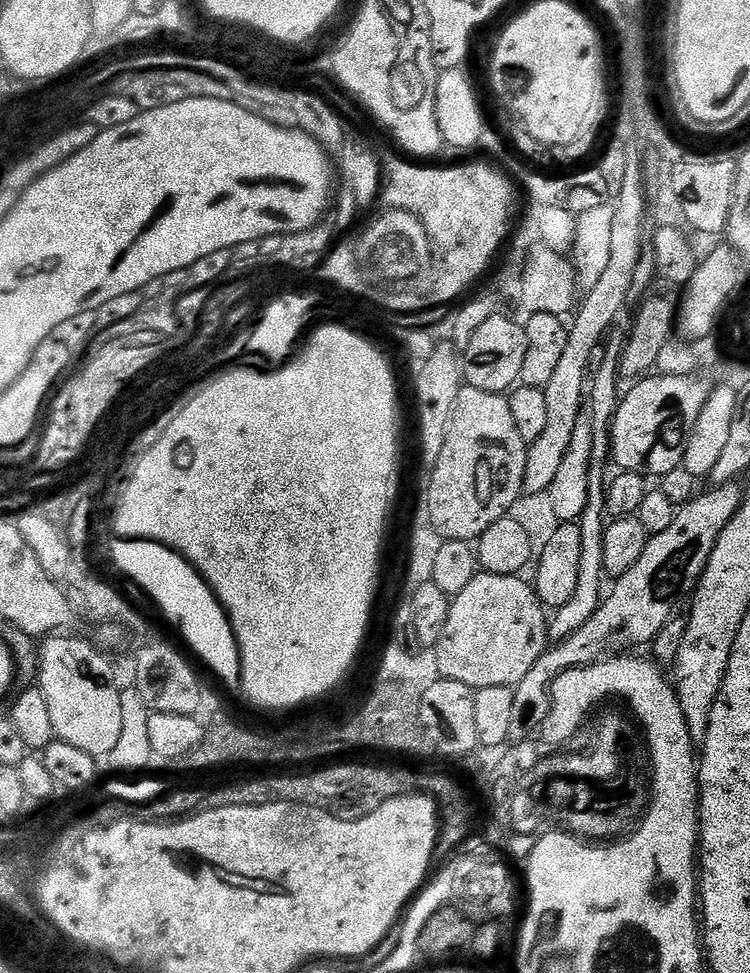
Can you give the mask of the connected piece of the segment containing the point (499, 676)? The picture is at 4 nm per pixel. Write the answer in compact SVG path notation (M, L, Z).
M481 571L470 582L470 586L466 586L466 590L462 590L462 594L451 597L451 601L450 618L446 618L446 630L442 630L442 638L438 641L434 649L438 662L438 670L443 679L462 682L474 690L485 688L486 686L506 686L507 688L511 688L520 684L522 678L526 678L526 674L530 674L530 669L534 667L534 662L538 662L538 658L542 658L542 654L547 652L550 647L550 639L548 636L549 613L536 596L535 587L529 581L527 584L524 578L520 576L503 576L502 574L490 574L489 572Z

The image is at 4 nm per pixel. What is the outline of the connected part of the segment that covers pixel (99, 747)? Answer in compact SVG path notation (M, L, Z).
M53 634L43 641L40 648L40 675L38 691L46 698L46 707L50 709L50 722L54 725L55 739L75 746L85 754L97 758L107 758L110 750L122 734L122 698L121 689L112 681L112 664L101 649L91 639L83 640L80 636Z

